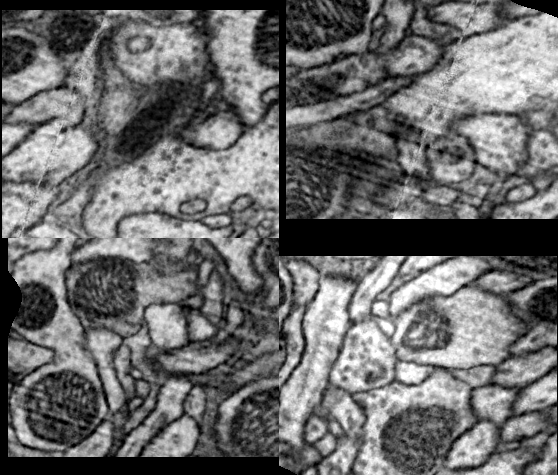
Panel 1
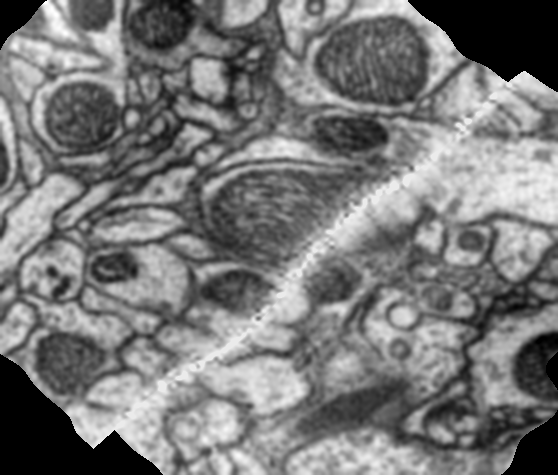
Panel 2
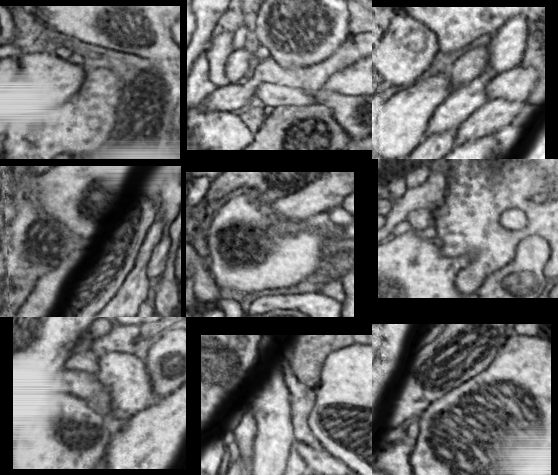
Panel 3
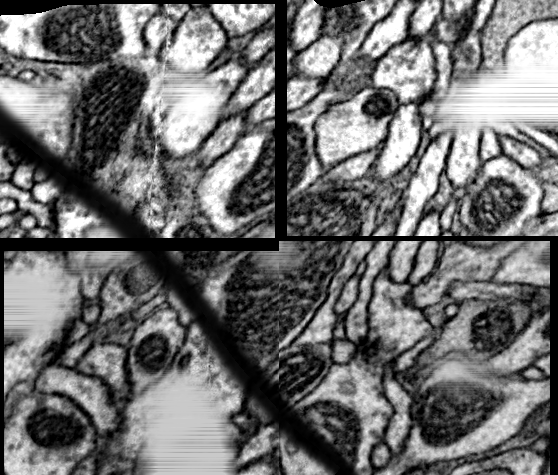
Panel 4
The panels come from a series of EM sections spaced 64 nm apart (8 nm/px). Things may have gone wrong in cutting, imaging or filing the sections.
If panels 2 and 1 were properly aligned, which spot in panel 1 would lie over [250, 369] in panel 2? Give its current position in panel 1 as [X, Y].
[20, 151]

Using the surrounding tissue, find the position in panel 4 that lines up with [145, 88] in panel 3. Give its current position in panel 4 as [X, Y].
[108, 100]

